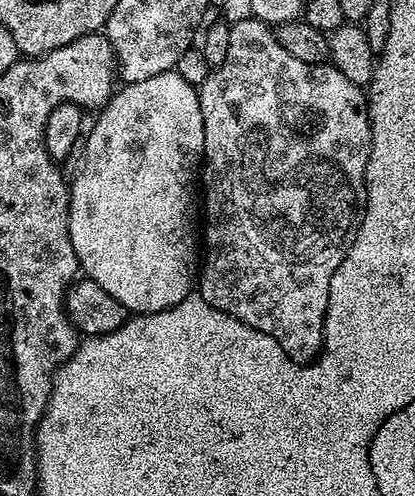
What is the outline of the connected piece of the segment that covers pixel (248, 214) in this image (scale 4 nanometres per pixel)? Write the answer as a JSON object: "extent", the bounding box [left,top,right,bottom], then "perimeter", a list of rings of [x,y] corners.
{"extent":[198,16,372,364],"perimeter":[[[244,16],[241,22],[232,22],[230,26],[230,48],[226,48],[226,60],[222,60],[222,64],[218,67],[209,69],[206,80],[198,87],[200,95],[200,107],[202,108],[202,124],[204,125],[204,156],[202,159],[202,273],[198,278],[198,294],[199,297],[211,304],[214,308],[218,308],[222,312],[226,312],[230,316],[234,316],[238,320],[242,320],[246,324],[250,324],[250,328],[254,328],[258,332],[262,332],[266,336],[270,336],[282,348],[282,352],[286,352],[286,356],[290,356],[290,360],[301,364],[311,364],[320,356],[320,351],[324,349],[324,321],[326,320],[326,312],[328,311],[328,301],[330,300],[330,276],[334,276],[334,272],[338,268],[338,264],[342,264],[342,260],[346,256],[346,252],[350,248],[350,244],[354,240],[354,236],[358,232],[358,228],[364,219],[364,205],[366,204],[366,164],[370,160],[370,148],[372,147],[372,125],[368,119],[368,99],[365,91],[361,87],[350,84],[350,80],[346,80],[346,76],[341,70],[337,70],[331,64],[315,66],[314,64],[306,64],[302,60],[298,60],[298,56],[290,56],[290,52],[286,52],[286,48],[282,48],[282,44],[276,38],[276,32],[273,27],[266,22],[260,22],[257,18]]]}

